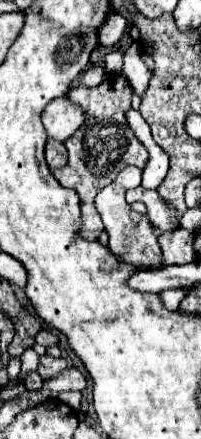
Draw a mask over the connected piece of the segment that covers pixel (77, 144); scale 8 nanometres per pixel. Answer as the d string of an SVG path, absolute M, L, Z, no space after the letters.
M121 73L107 75L105 81L97 87L73 87L67 93L67 99L83 109L85 123L81 129L77 129L65 141L69 161L65 167L55 169L53 177L63 187L71 187L79 193L79 197L81 197L81 223L83 223L79 229L79 235L87 241L95 241L99 237L99 233L103 231L101 217L93 205L95 195L107 183L111 183L123 167L137 165L143 169L147 163L147 149L137 139L137 135L133 133L133 129L129 127L127 117L125 117L125 113L131 109L131 97L133 97L133 89L131 89L129 81L125 79L125 75L121 75Z

